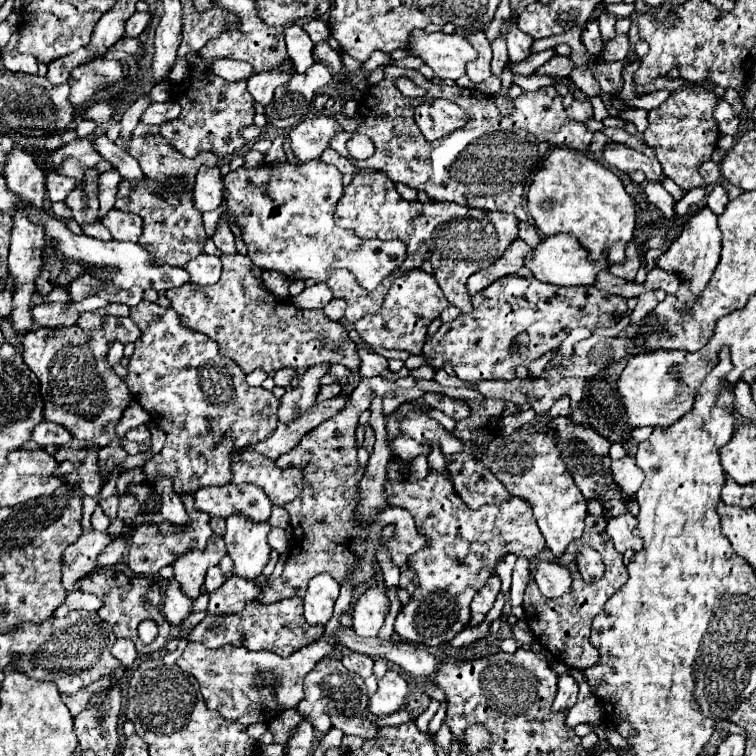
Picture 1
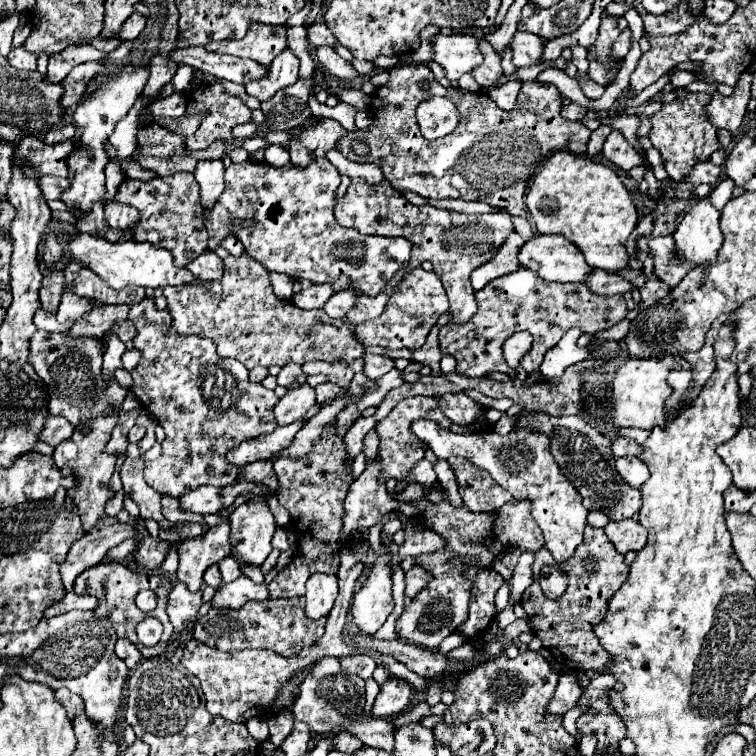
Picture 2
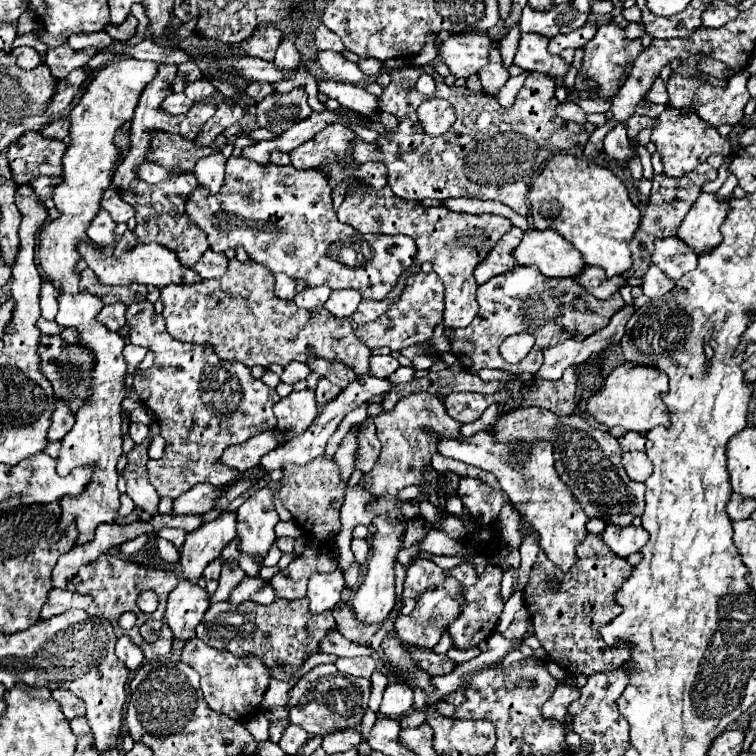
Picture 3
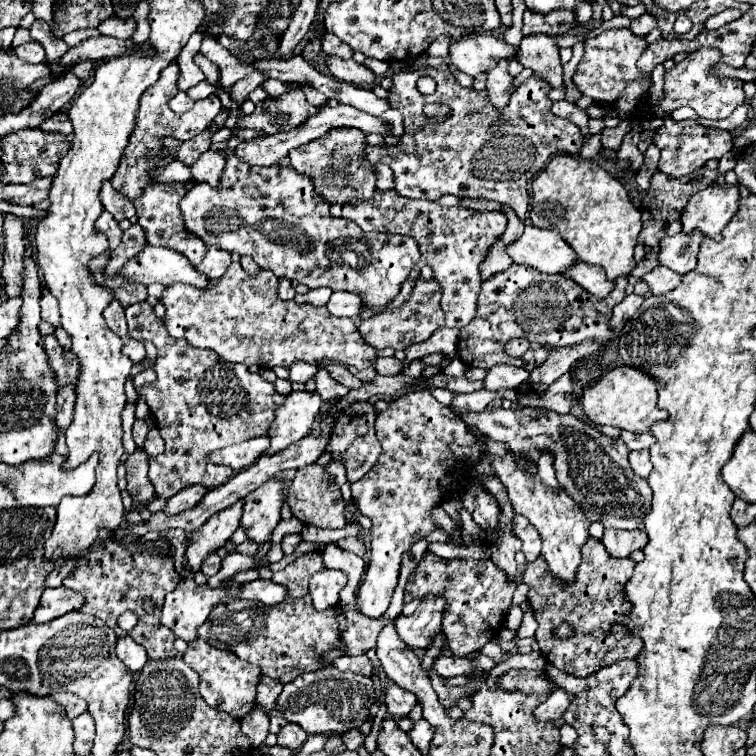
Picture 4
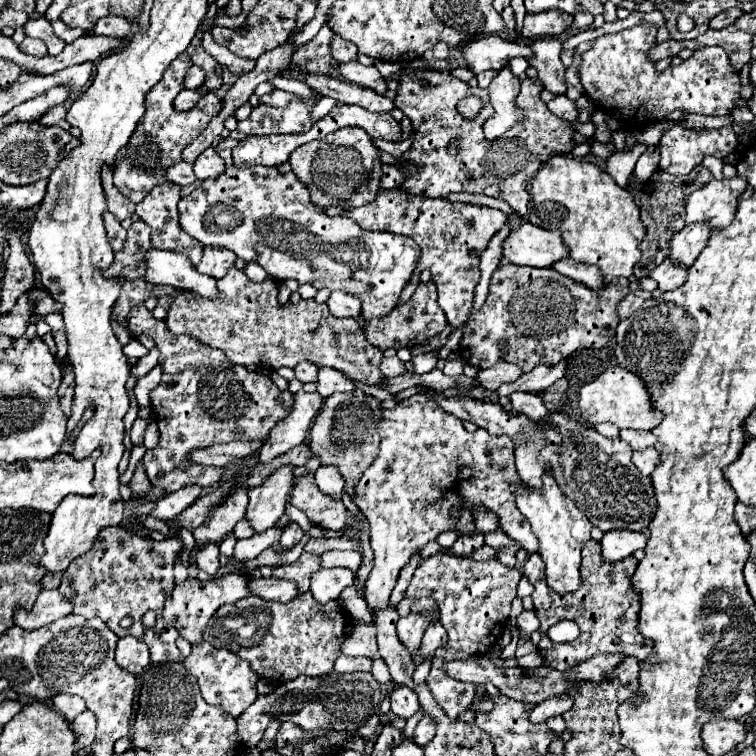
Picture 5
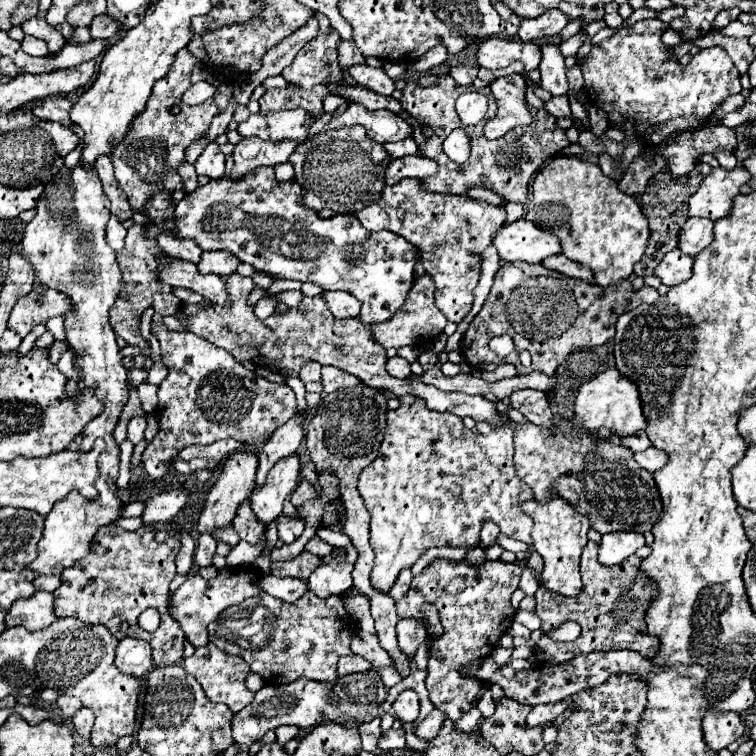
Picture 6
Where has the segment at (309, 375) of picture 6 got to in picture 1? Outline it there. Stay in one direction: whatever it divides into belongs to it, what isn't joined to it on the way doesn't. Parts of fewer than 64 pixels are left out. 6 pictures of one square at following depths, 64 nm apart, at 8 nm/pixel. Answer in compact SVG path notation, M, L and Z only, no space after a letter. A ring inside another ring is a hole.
M284 368L284 370L280 370L280 372L276 372L274 374L274 382L276 382L276 386L284 386L284 388L288 388L290 384L292 384L292 378L296 376L296 370L292 370L292 368Z

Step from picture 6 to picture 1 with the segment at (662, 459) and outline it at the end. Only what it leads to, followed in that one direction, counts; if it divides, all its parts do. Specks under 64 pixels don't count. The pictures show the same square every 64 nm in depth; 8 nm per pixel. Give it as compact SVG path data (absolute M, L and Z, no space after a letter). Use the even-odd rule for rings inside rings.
M624 456L620 460L614 460L610 468L612 468L614 480L616 480L616 484L620 486L622 492L634 494L640 488L642 480L644 480L644 472L640 472L640 468L636 468L634 458Z

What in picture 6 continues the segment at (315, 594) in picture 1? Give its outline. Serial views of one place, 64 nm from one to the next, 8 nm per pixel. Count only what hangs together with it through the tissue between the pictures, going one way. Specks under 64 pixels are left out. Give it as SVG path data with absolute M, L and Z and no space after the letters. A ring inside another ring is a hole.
M328 562L320 564L308 578L308 588L318 598L328 598L330 594L344 594L352 588L352 572L354 564L350 562Z

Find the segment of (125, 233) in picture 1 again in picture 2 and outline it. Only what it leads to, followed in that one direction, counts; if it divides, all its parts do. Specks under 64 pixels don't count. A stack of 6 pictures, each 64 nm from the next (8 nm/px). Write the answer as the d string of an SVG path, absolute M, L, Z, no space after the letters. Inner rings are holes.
M106 200L104 202L104 214L106 220L110 224L110 228L134 228L134 224L138 222L138 212L132 206L120 204L116 200Z

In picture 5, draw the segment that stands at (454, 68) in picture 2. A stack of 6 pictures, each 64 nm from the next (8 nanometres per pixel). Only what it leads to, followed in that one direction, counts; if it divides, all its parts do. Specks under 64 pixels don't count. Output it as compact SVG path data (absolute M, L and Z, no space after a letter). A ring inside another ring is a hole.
M496 34L492 36L480 36L472 44L468 44L464 50L464 58L468 60L468 68L476 74L484 70L500 70L508 64L510 58L516 56L532 56L532 48L528 48L526 42L520 40L504 40Z

